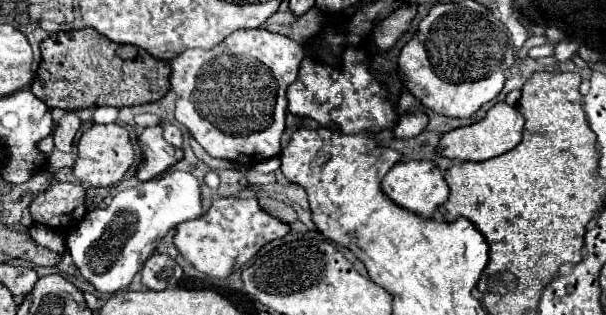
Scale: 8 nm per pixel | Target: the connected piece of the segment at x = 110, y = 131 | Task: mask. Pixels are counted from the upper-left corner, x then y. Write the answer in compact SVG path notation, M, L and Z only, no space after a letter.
M93 124L83 132L77 144L77 160L73 164L73 176L87 186L111 186L123 178L133 164L133 146L127 128L121 124Z

